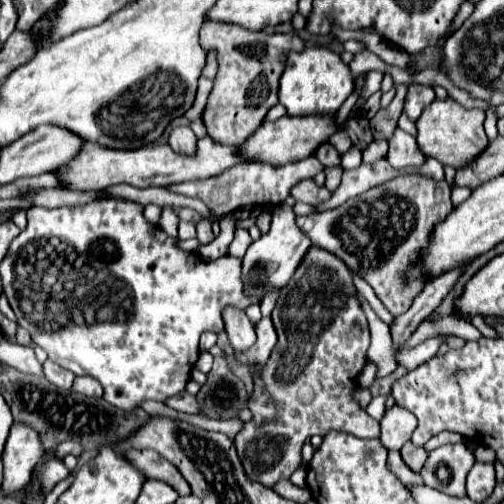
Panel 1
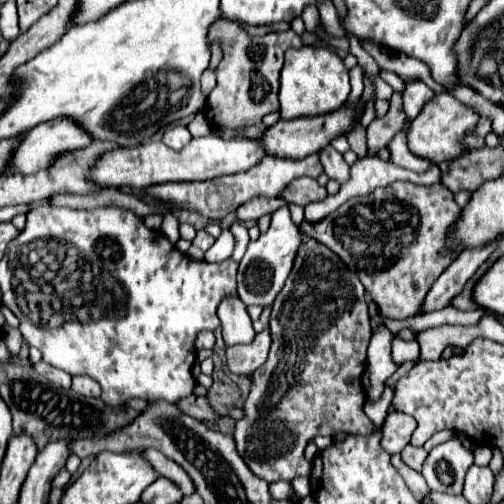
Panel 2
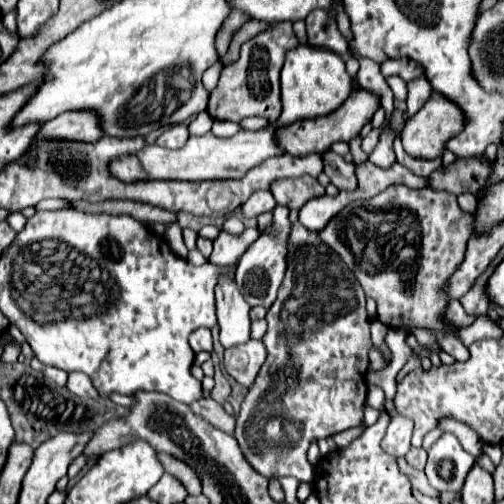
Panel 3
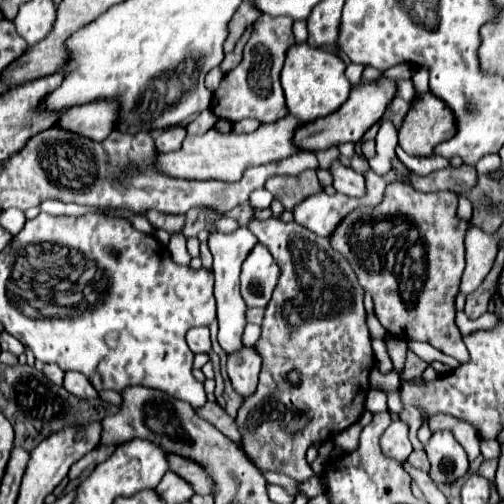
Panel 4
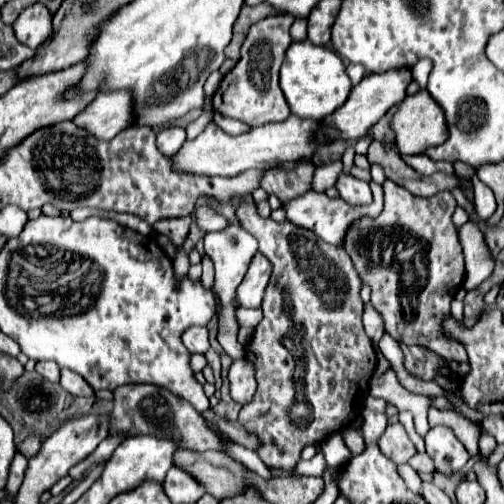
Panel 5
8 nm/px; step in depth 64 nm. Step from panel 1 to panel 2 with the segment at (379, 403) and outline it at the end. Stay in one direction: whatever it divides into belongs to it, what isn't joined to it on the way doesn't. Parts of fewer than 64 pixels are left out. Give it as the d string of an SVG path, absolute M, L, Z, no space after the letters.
M386 386L382 393L382 398L380 398L378 402L374 402L374 404L366 404L366 406L364 406L366 416L368 416L376 426L380 426L380 424L384 422L384 418L386 418L388 414L388 408L393 399L393 395L393 389Z

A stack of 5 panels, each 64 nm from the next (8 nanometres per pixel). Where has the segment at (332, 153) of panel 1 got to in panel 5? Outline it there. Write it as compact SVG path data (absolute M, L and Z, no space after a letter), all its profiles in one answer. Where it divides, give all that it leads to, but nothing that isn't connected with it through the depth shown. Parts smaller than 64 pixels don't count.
M342 174L336 182L336 188L340 192L340 198L344 198L352 206L364 206L364 204L372 202L372 190L370 190L368 182Z

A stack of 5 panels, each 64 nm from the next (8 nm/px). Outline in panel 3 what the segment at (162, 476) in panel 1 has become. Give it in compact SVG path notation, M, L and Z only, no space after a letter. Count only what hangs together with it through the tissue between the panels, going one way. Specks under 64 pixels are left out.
M160 452L158 456L160 456L160 460L162 460L166 472L170 472L172 476L176 476L176 478L186 486L186 490L188 490L190 494L192 494L192 492L202 494L200 476L196 476L196 472L192 472L192 468L188 468L188 464L184 464L182 460L176 460L174 456L164 454L164 452Z

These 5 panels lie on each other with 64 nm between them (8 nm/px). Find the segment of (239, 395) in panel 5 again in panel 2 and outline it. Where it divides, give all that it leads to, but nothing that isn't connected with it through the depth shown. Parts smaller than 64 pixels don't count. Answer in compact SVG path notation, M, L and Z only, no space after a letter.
M264 330L262 334L256 334L252 344L238 344L226 348L226 366L232 374L250 378L252 372L256 372L268 356L270 350L270 332Z

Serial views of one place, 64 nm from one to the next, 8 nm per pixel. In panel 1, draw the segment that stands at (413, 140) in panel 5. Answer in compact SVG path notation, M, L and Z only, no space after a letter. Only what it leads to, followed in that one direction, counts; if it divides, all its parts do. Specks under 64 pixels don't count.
M434 100L424 108L420 118L416 120L416 144L420 152L428 158L436 158L442 164L460 168L462 164L468 164L468 160L474 160L484 146L488 144L486 132L484 132L484 112L482 110L466 110L456 100Z

